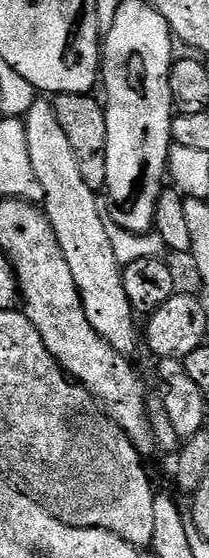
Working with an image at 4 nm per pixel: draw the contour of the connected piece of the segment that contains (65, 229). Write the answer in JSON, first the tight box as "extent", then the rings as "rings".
{"extent":[22,98,137,357],"rings":[[[37,98],[22,119],[26,130],[26,146],[30,152],[30,166],[34,168],[34,174],[44,191],[42,207],[48,215],[50,226],[54,226],[58,246],[62,246],[62,254],[66,258],[66,266],[70,266],[70,274],[74,274],[86,318],[107,344],[114,346],[114,350],[123,356],[131,357],[136,348],[137,317],[122,286],[122,266],[118,258],[114,258],[110,237],[106,235],[101,201],[100,204],[96,201],[99,200],[97,193],[92,192],[82,178],[78,158],[74,158],[74,146],[70,146],[70,138],[66,138],[62,122],[58,122],[55,103],[48,98]]]}

